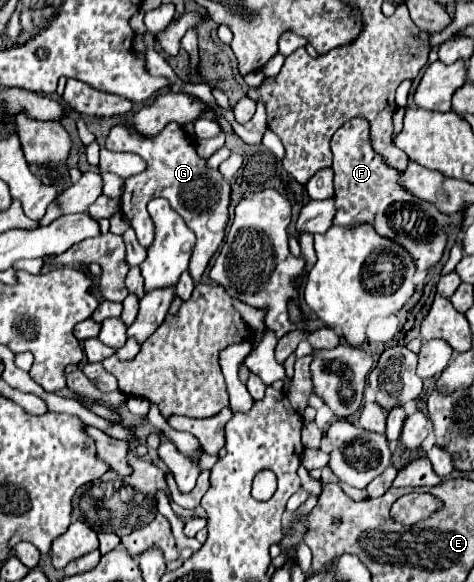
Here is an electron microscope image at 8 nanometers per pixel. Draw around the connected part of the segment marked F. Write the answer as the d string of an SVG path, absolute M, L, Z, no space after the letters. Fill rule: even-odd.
M352 118L332 138L334 138L334 196L332 196L332 200L336 206L332 224L338 224L338 226L354 226L356 222L372 224L380 236L400 244L412 256L416 272L428 270L434 264L438 264L438 260L442 258L442 252L446 248L446 240L448 240L446 230L450 226L450 216L442 214L436 208L436 204L414 196L400 184L400 178L404 172L398 172L396 168L388 166L386 160L378 152L374 152L372 142L370 142L370 122L368 120Z

